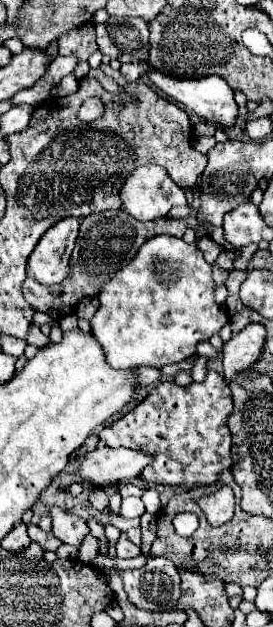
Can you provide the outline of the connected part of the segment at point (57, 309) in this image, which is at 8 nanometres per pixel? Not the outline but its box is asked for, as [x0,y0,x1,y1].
[24,210,188,320]

